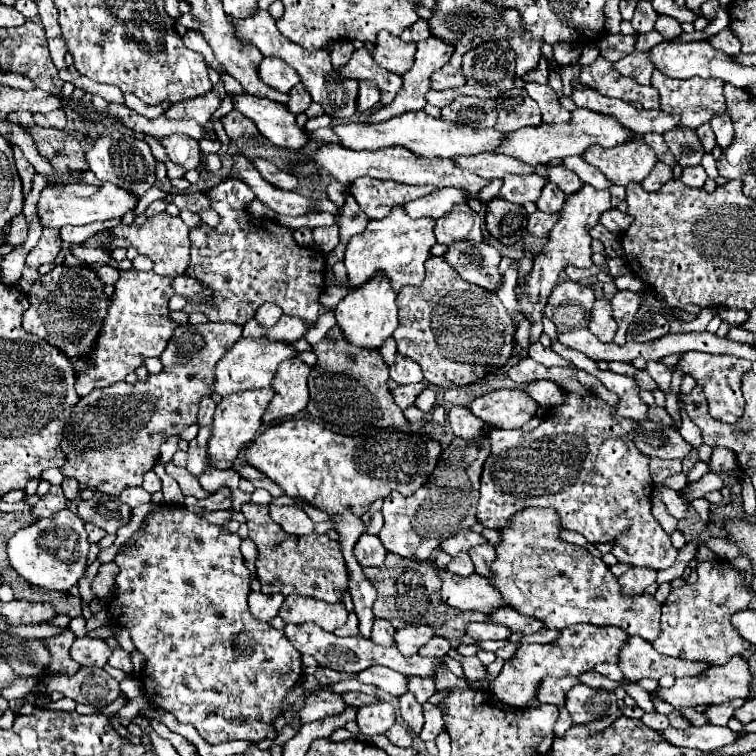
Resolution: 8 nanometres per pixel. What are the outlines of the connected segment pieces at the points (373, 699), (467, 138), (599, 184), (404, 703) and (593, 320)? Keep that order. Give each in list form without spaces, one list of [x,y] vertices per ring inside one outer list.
[[[346,693],[344,695],[344,701],[348,705],[356,705],[356,707],[364,707],[364,705],[370,705],[370,703],[378,703],[380,699],[376,695],[366,695],[366,693]]]
[[[408,111],[400,117],[368,125],[368,123],[340,123],[334,127],[336,135],[342,139],[342,145],[348,149],[382,149],[386,145],[400,145],[420,153],[422,157],[460,157],[460,155],[480,155],[494,153],[504,139],[504,133],[498,129],[470,129],[458,127],[452,121],[430,117],[424,111]]]
[[[566,157],[564,159],[564,167],[574,171],[586,185],[592,185],[594,189],[610,189],[610,185],[612,185],[604,177],[604,173],[600,173],[596,167],[588,165],[582,157]]]
[[[404,693],[400,695],[400,713],[402,719],[406,721],[406,725],[418,735],[422,725],[424,725],[424,715],[422,715],[422,705],[412,697],[412,693]]]
[[[596,299],[590,311],[590,325],[588,331],[594,333],[600,341],[612,341],[616,333],[616,321],[612,317],[612,307],[608,299]]]

